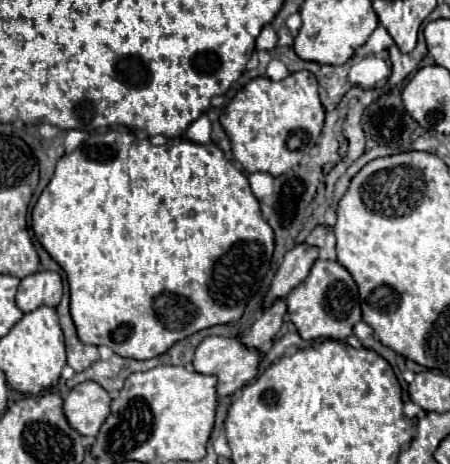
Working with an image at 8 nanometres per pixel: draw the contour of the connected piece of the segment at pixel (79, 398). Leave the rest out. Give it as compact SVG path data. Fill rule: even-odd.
M83 382L71 388L63 400L63 412L71 428L83 436L97 436L101 424L109 416L111 398L97 382Z

